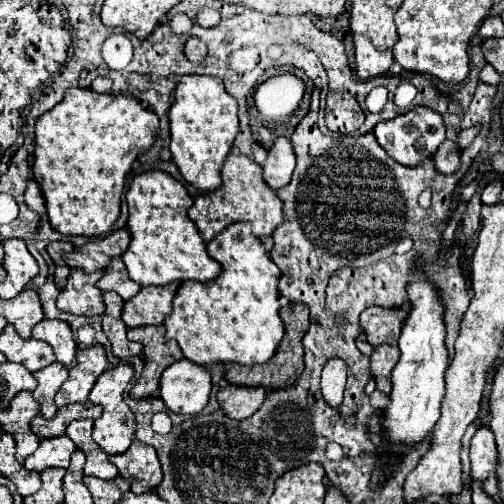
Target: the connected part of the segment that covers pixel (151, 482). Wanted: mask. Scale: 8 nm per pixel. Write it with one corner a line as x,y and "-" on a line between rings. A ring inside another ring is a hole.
135,440
125,454
111,456
111,460
115,462
123,478
133,478
131,482
133,494
153,492
163,480
163,472
155,448
139,440

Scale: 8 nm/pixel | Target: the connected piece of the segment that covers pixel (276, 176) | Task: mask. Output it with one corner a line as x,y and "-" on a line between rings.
277,138
269,148
267,160
263,164
263,180
273,188
283,188
289,184
295,168
295,154
289,138

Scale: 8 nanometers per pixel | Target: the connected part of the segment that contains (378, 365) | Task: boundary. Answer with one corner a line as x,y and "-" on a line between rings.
381,344
371,354
371,374
377,382
377,390
383,394
389,394
391,390
391,370
399,360
399,348
393,348
389,344

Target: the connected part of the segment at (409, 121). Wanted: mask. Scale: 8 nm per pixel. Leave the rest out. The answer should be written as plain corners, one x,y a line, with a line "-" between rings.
419,106
407,114
401,114
393,120
387,120
387,122
379,122
373,130
375,138
377,138
377,144
393,158
397,160
399,164
405,164
405,166
417,166
417,162
423,162
425,158
429,158
437,146
445,140
445,126
443,126
443,120
441,120
441,114
425,108
425,106

